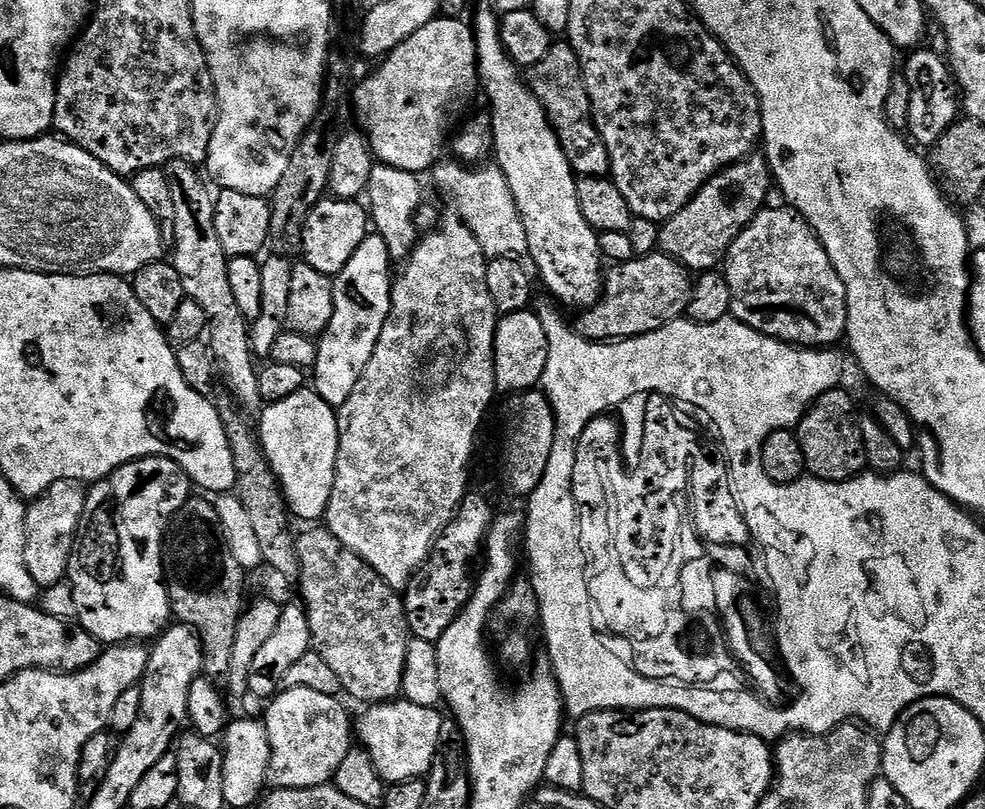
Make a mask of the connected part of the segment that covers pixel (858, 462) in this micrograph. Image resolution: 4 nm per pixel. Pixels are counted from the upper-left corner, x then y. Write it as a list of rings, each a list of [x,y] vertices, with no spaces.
[[[837,386],[830,389],[826,394],[822,394],[810,405],[808,412],[800,420],[800,428],[795,429],[798,442],[802,446],[802,458],[806,458],[806,472],[809,477],[817,480],[829,480],[835,484],[845,480],[852,480],[855,476],[861,475],[868,468],[866,458],[866,446],[862,438],[860,429],[862,420],[856,417],[856,404],[852,401],[852,396],[848,392],[843,392],[843,387]]]

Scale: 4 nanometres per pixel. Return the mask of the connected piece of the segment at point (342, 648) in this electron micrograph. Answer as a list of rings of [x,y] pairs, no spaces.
[[[327,527],[309,528],[312,528],[309,532],[296,536],[296,557],[300,563],[299,599],[310,622],[314,651],[322,654],[334,674],[338,674],[341,689],[349,692],[354,699],[361,700],[361,705],[383,704],[397,699],[402,693],[403,699],[414,702],[414,706],[436,708],[442,700],[438,686],[436,645],[425,640],[410,639],[401,593],[391,588],[365,560],[358,558],[358,554],[342,546],[342,542],[338,542]]]

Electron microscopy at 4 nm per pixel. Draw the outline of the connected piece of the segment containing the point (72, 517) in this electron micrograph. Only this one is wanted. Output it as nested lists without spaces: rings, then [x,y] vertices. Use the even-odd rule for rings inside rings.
[[[78,480],[54,482],[41,496],[27,505],[24,513],[26,550],[24,561],[30,570],[30,578],[41,589],[47,590],[67,577],[72,548],[76,544],[76,532],[86,506],[88,488]]]

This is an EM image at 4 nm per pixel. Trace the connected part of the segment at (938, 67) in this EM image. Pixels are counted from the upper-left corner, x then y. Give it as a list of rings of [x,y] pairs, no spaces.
[[[916,50],[909,55],[912,57],[905,62],[904,68],[902,64],[902,74],[906,82],[910,82],[910,122],[907,131],[912,132],[911,139],[917,145],[931,146],[942,138],[942,134],[946,134],[951,124],[956,123],[962,112],[962,97],[947,59],[941,53],[939,56],[936,52],[924,51]]]

